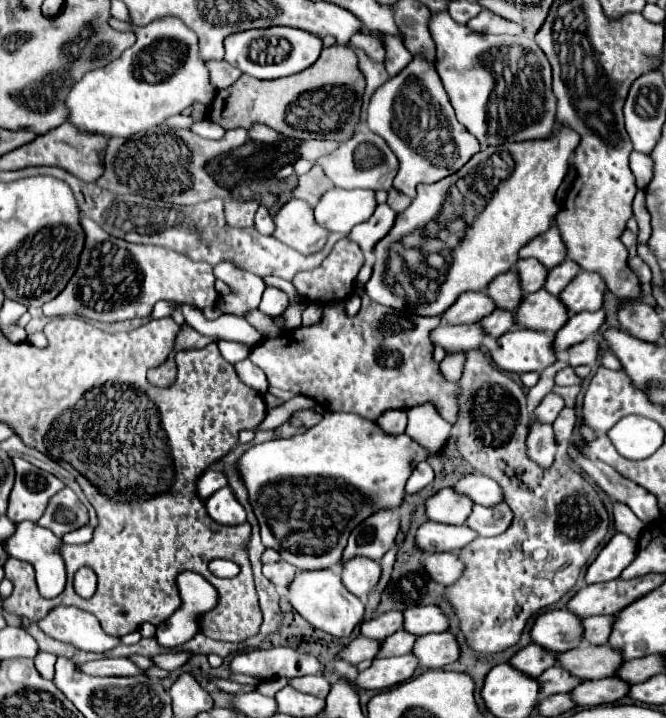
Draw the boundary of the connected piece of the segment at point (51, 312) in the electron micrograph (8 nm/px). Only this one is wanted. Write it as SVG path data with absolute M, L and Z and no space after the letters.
M82 217L82 227L86 231L86 245L80 255L80 265L66 289L50 303L44 303L42 309L46 317L90 315L90 319L96 321L124 321L134 317L148 317L154 303L160 299L190 303L198 309L216 305L216 277L210 263L192 261L184 253L166 247L136 245L124 239L116 239L88 217Z

